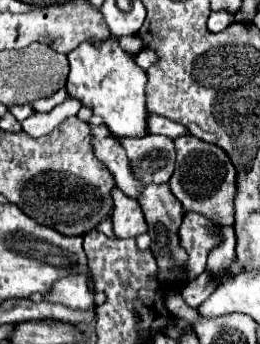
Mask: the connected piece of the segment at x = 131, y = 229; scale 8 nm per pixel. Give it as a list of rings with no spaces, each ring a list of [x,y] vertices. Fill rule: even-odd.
[[[112,187],[112,199],[114,199],[114,237],[126,239],[126,237],[138,237],[140,233],[146,233],[146,221],[142,215],[142,209],[138,207],[138,201],[124,195],[120,187]]]

